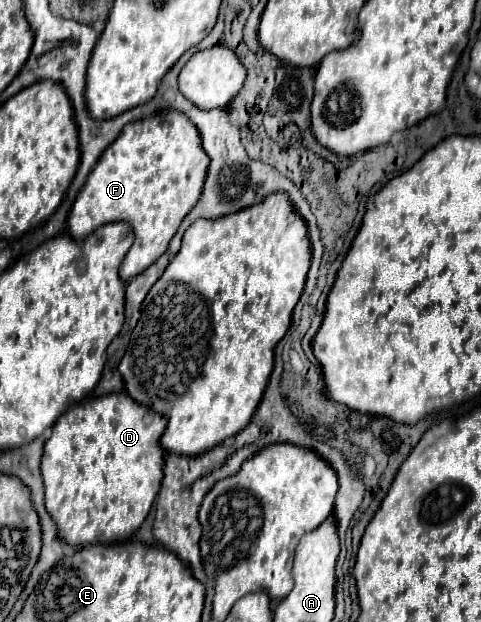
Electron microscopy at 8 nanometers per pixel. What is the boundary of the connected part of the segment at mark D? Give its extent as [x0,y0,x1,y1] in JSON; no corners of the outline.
[42,394,166,546]

